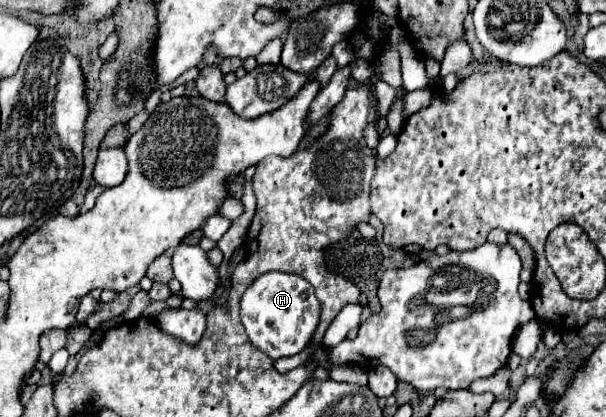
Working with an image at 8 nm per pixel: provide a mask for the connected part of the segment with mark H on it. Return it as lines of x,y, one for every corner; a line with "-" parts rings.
284,271
262,273
240,299
240,323
246,329
246,335
250,343
270,359
290,357
304,351
316,333
318,321
320,301
312,285
300,275

